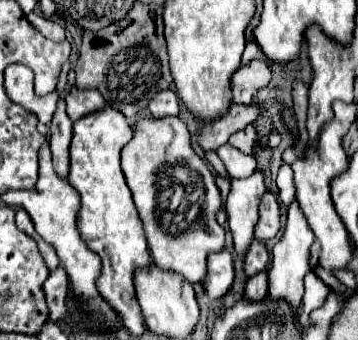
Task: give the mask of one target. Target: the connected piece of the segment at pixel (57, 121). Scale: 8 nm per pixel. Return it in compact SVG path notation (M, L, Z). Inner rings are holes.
M57 101L53 121L49 125L49 145L53 151L53 165L61 177L69 173L69 141L71 141L73 121L65 113L65 101Z

